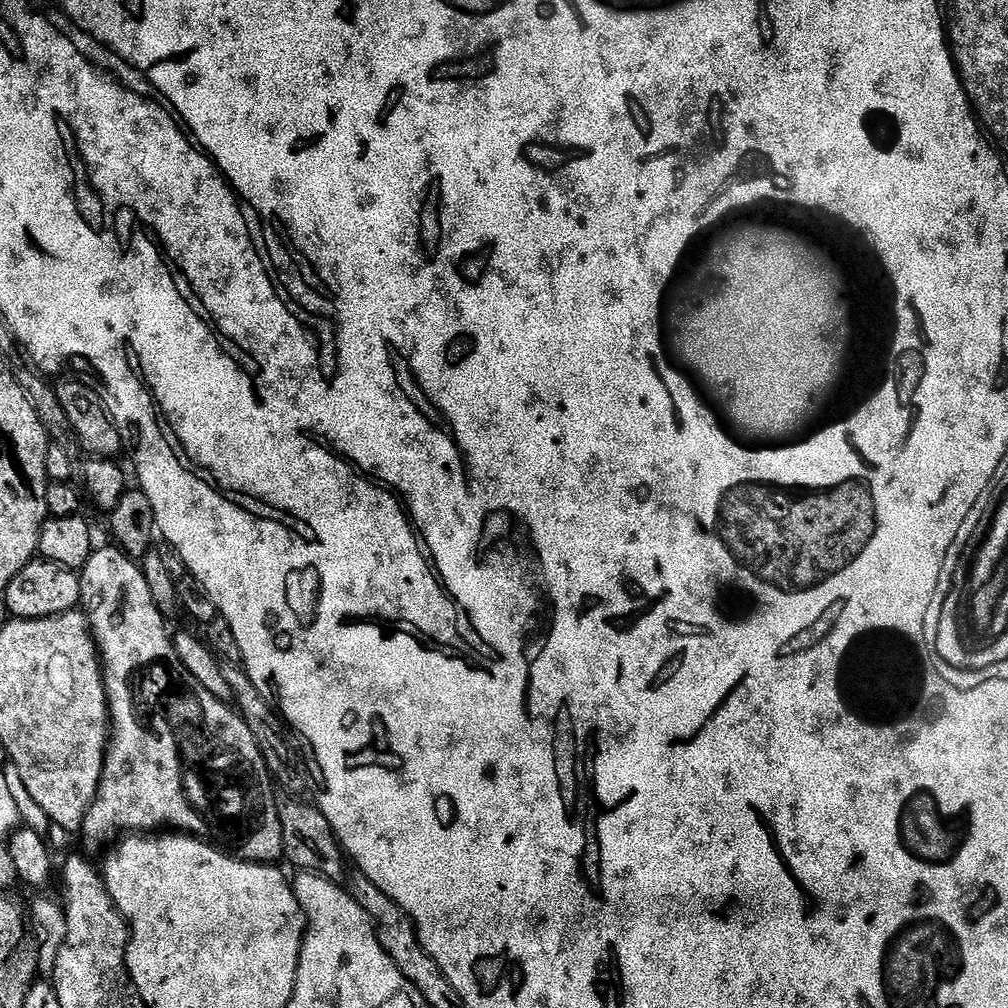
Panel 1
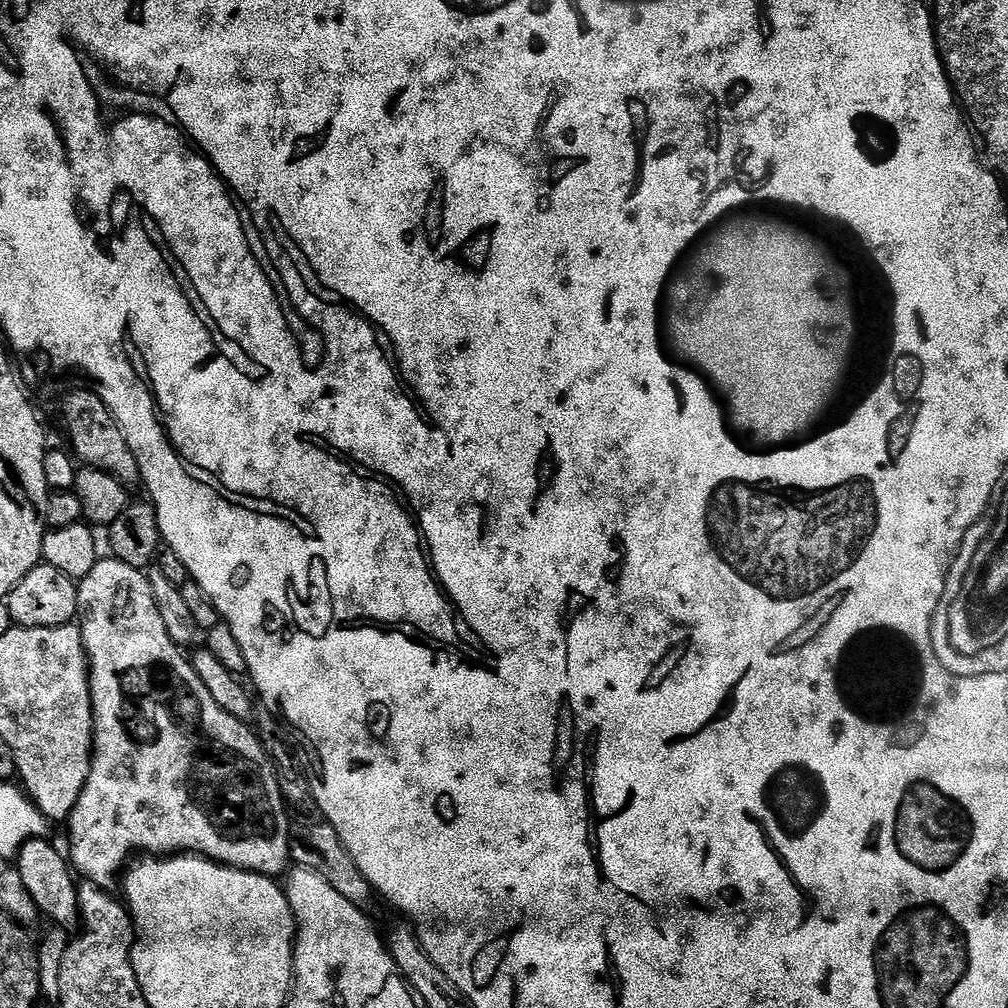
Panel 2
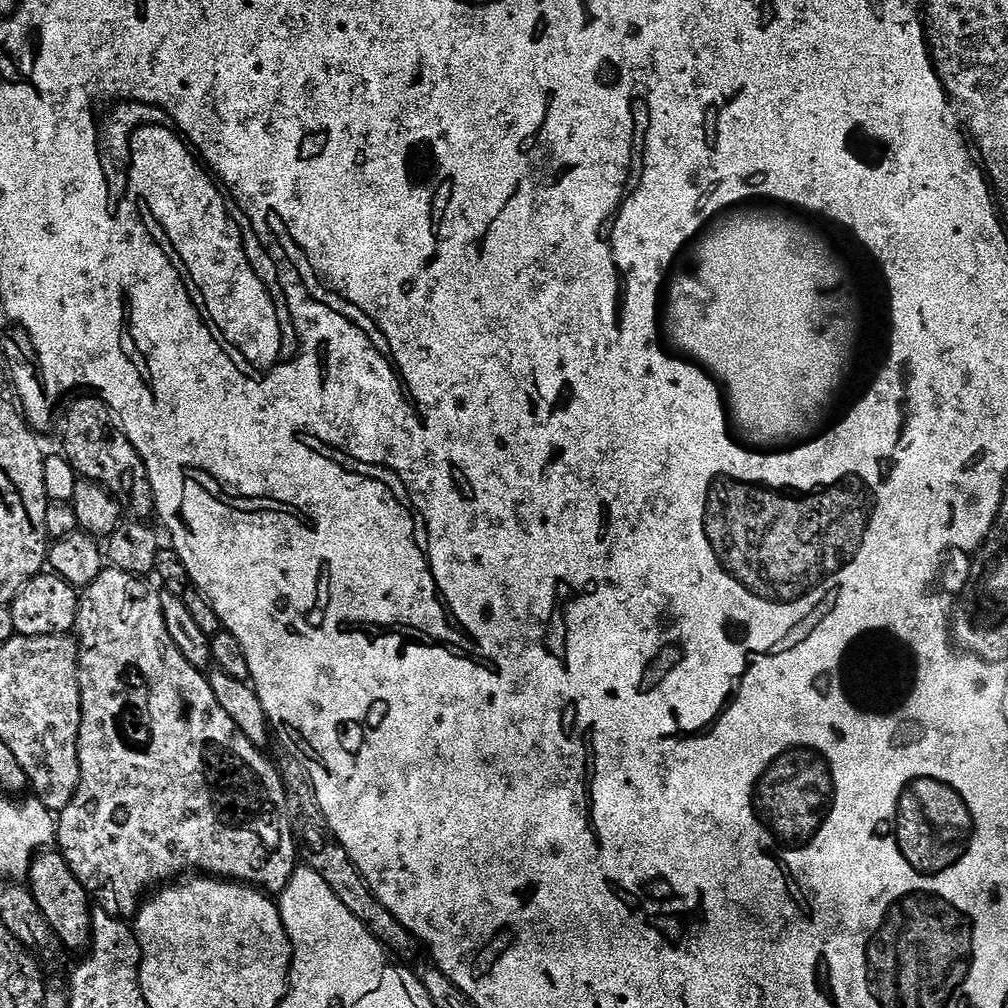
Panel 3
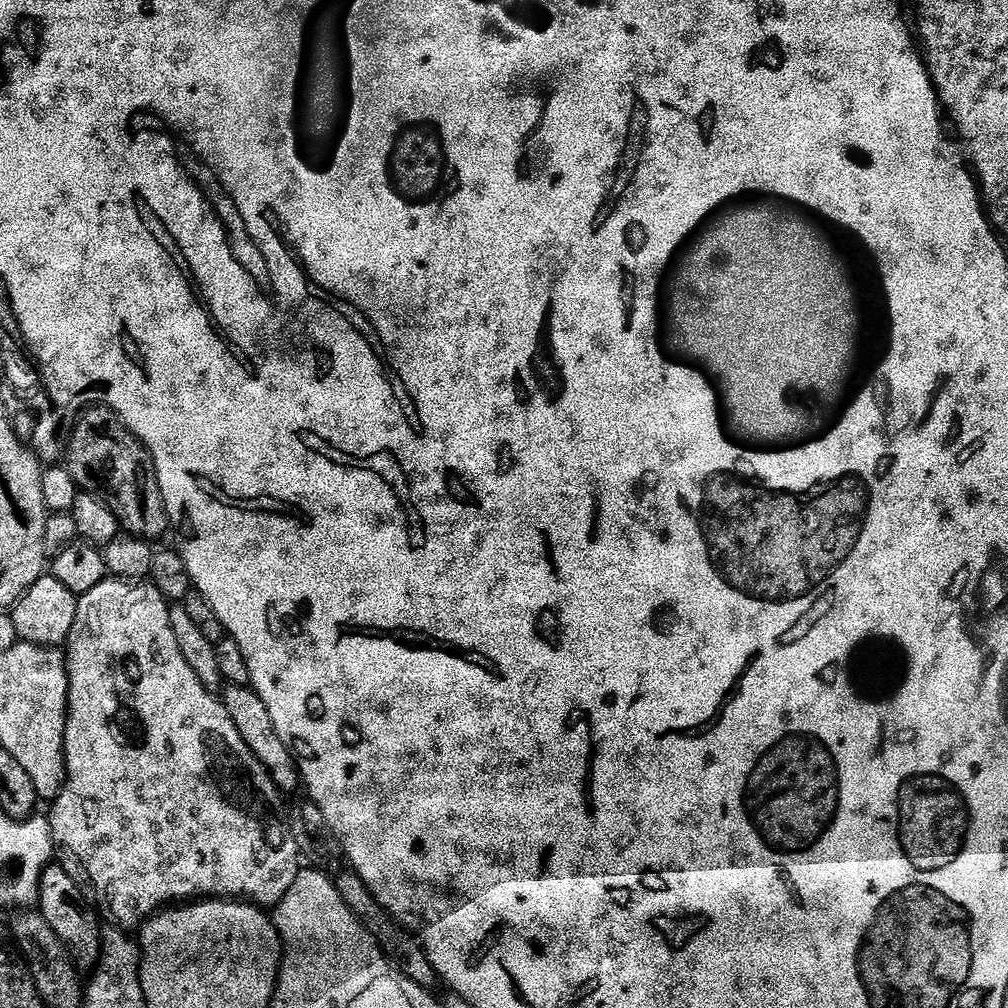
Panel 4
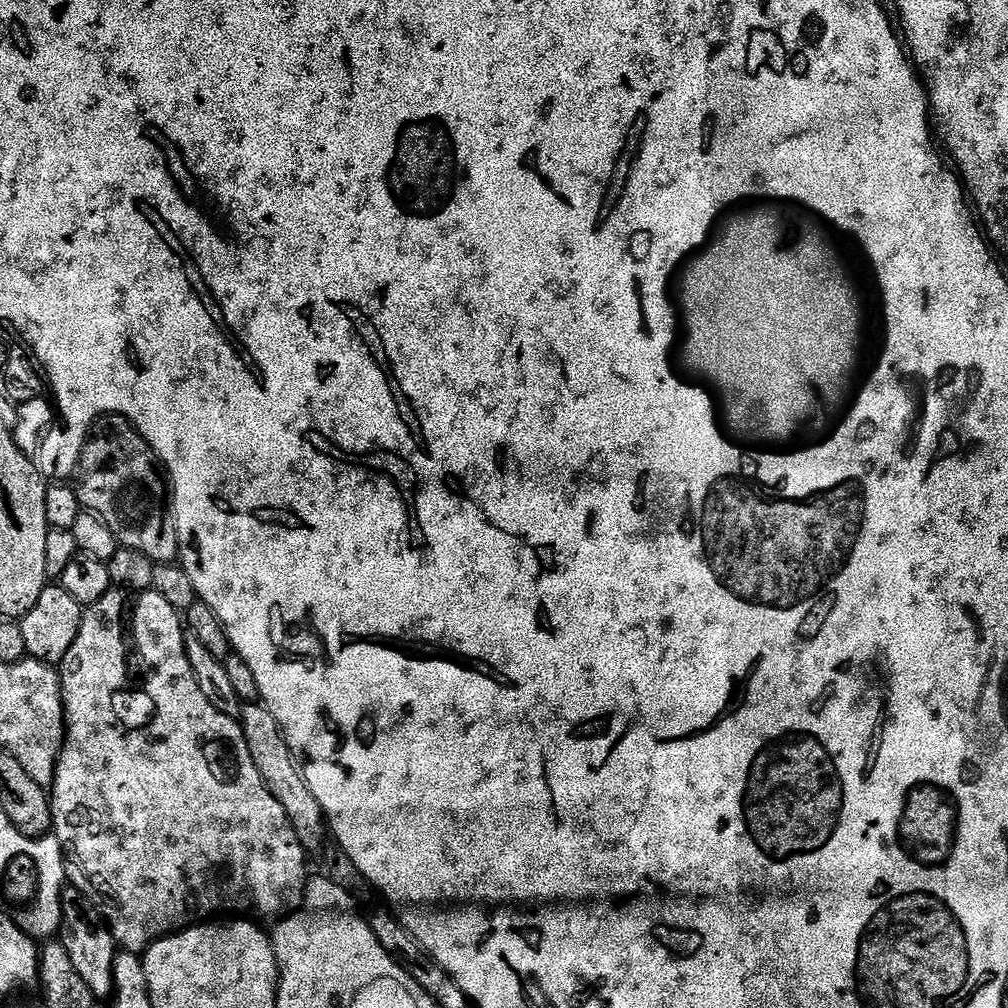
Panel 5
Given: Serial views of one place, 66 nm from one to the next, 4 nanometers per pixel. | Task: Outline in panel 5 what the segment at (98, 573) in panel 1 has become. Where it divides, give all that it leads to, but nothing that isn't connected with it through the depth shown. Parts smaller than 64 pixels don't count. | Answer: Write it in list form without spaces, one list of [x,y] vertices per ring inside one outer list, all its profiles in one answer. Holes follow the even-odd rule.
[[[110,590],[96,602],[85,607],[78,638],[74,638],[74,646],[70,646],[66,658],[58,665],[64,724],[60,756],[56,759],[56,773],[50,785],[50,799],[52,828],[55,835],[60,838],[72,836],[72,841],[67,841],[63,849],[67,883],[80,891],[100,911],[104,923],[112,931],[112,937],[123,951],[143,954],[156,940],[163,940],[165,936],[171,936],[172,933],[205,918],[215,917],[212,916],[215,912],[251,914],[253,917],[276,915],[279,917],[285,911],[284,903],[287,902],[288,895],[296,887],[297,891],[305,879],[306,850],[298,842],[286,810],[278,806],[278,798],[274,798],[274,794],[266,790],[266,782],[262,782],[262,774],[258,774],[258,766],[254,766],[254,758],[250,758],[250,746],[246,746],[246,738],[239,723],[233,717],[222,714],[222,710],[218,710],[206,699],[206,694],[202,694],[202,689],[194,678],[194,670],[190,670],[190,662],[186,658],[184,646],[186,628],[182,623],[181,613],[174,606],[170,606],[170,602],[162,598],[162,594],[151,590],[139,593],[135,599],[136,609],[132,612],[132,644],[136,647],[136,660],[128,656],[124,624],[116,613],[120,600],[115,596],[115,591]],[[135,668],[140,671],[136,684],[131,680]]]

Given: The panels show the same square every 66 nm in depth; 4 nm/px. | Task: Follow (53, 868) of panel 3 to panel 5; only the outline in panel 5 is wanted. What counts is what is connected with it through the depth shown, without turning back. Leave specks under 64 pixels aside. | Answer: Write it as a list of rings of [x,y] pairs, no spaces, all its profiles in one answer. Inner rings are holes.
[[[63,887],[60,900],[61,926],[58,939],[66,946],[66,954],[70,956],[71,965],[96,997],[111,997],[114,992],[112,970],[118,955],[118,945],[116,939],[112,937],[112,931],[104,923],[100,911],[76,888]]]

